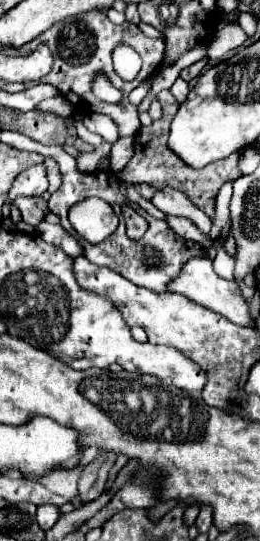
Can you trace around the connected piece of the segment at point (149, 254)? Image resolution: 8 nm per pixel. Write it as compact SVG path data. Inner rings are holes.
M148 215L148 225L150 229L146 231L146 235L140 241L132 241L126 237L124 231L124 221L120 221L118 229L114 235L110 235L108 239L104 239L98 245L92 245L88 241L84 241L84 255L96 263L96 265L106 265L114 271L118 271L122 277L130 279L134 285L138 287L146 287L154 293L166 293L168 291L168 283L174 281L178 277L178 273L182 271L184 263L188 259L192 259L194 255L202 255L198 245L190 245L186 239L176 237L176 233L170 229L170 225L166 221L158 221L152 215ZM116 241L116 247L114 247Z

